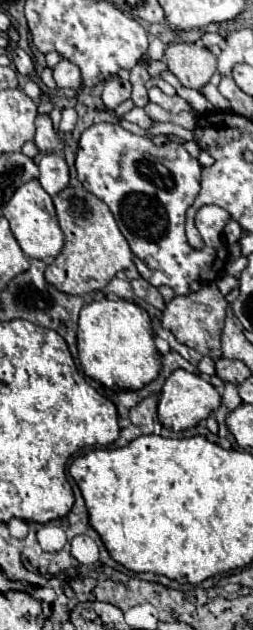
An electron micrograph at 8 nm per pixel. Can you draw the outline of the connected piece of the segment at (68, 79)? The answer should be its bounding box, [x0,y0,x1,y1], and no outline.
[54,59,82,89]

